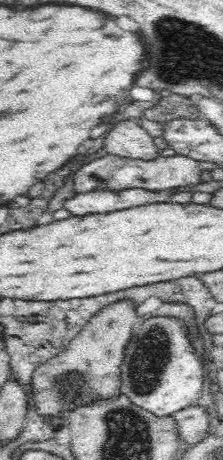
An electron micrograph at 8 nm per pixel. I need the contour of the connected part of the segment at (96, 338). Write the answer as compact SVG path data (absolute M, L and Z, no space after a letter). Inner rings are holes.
M120 300L105 305L91 315L82 329L58 355L39 363L27 381L28 408L44 419L54 421L65 411L93 404L98 400L118 397L120 393L120 364L127 341L140 322L135 301Z

